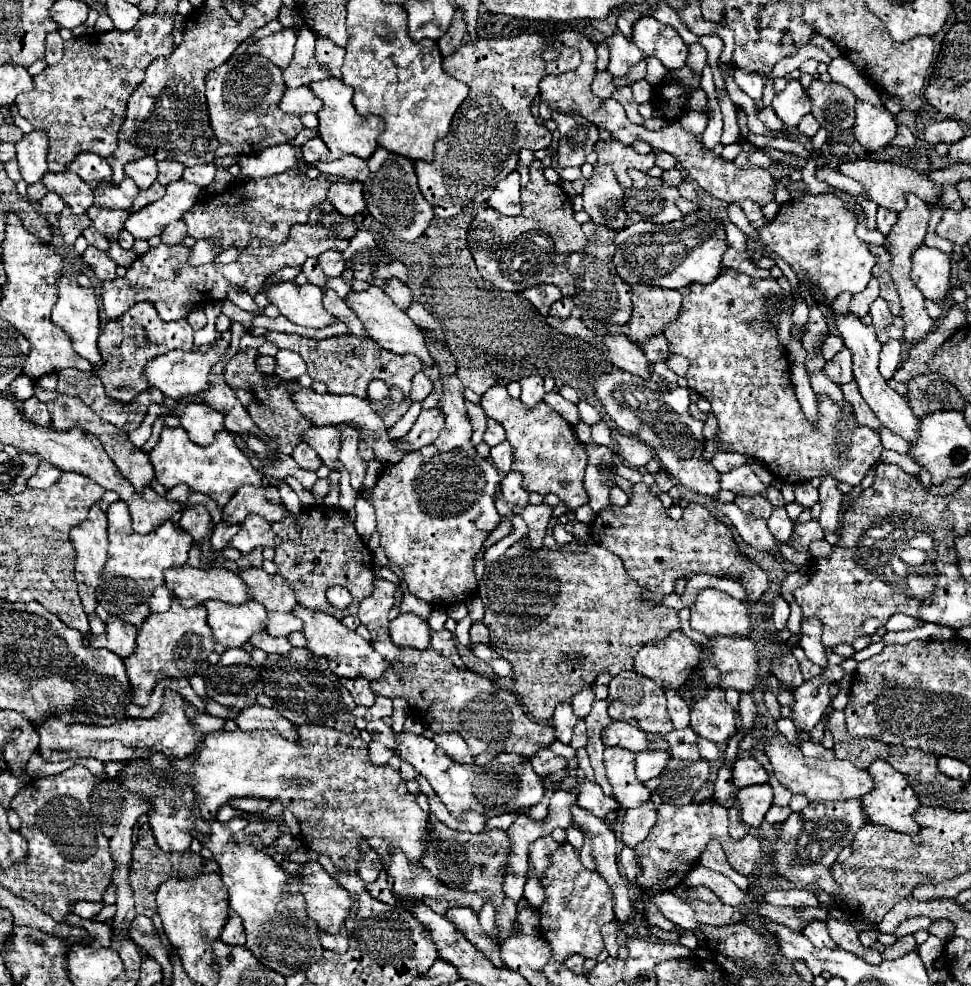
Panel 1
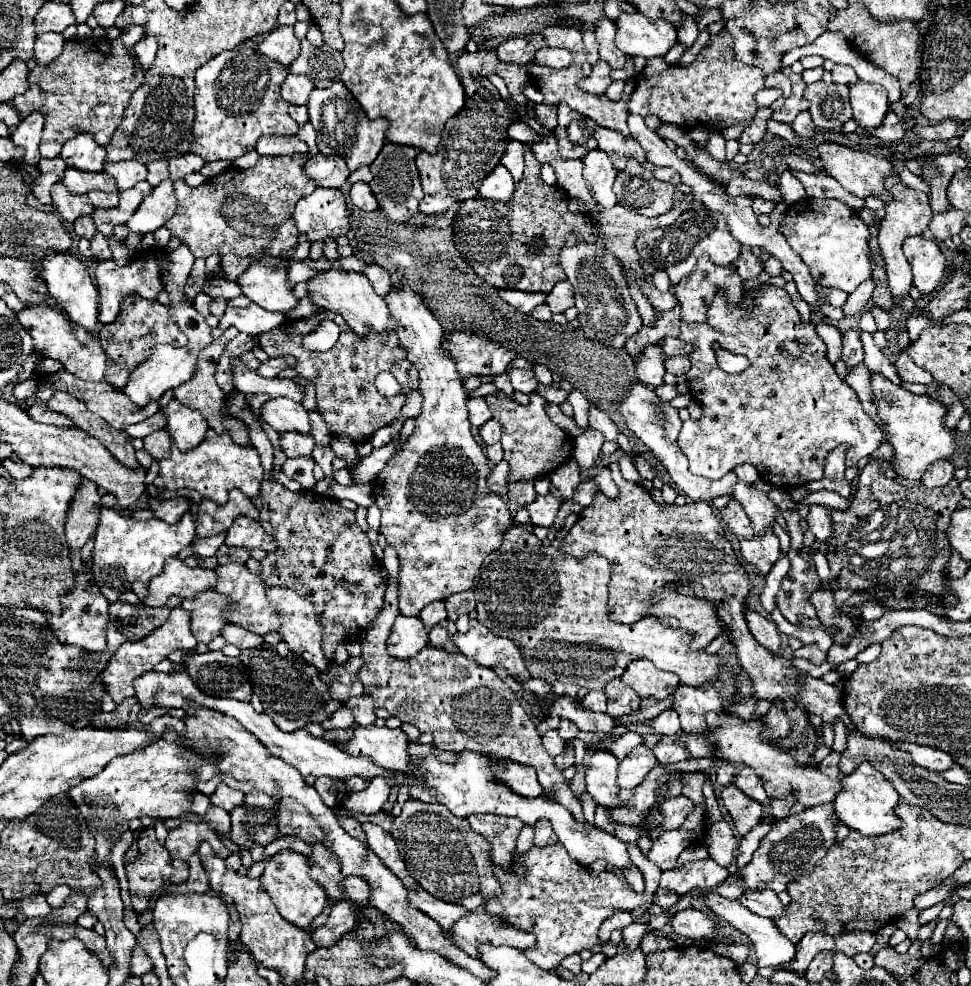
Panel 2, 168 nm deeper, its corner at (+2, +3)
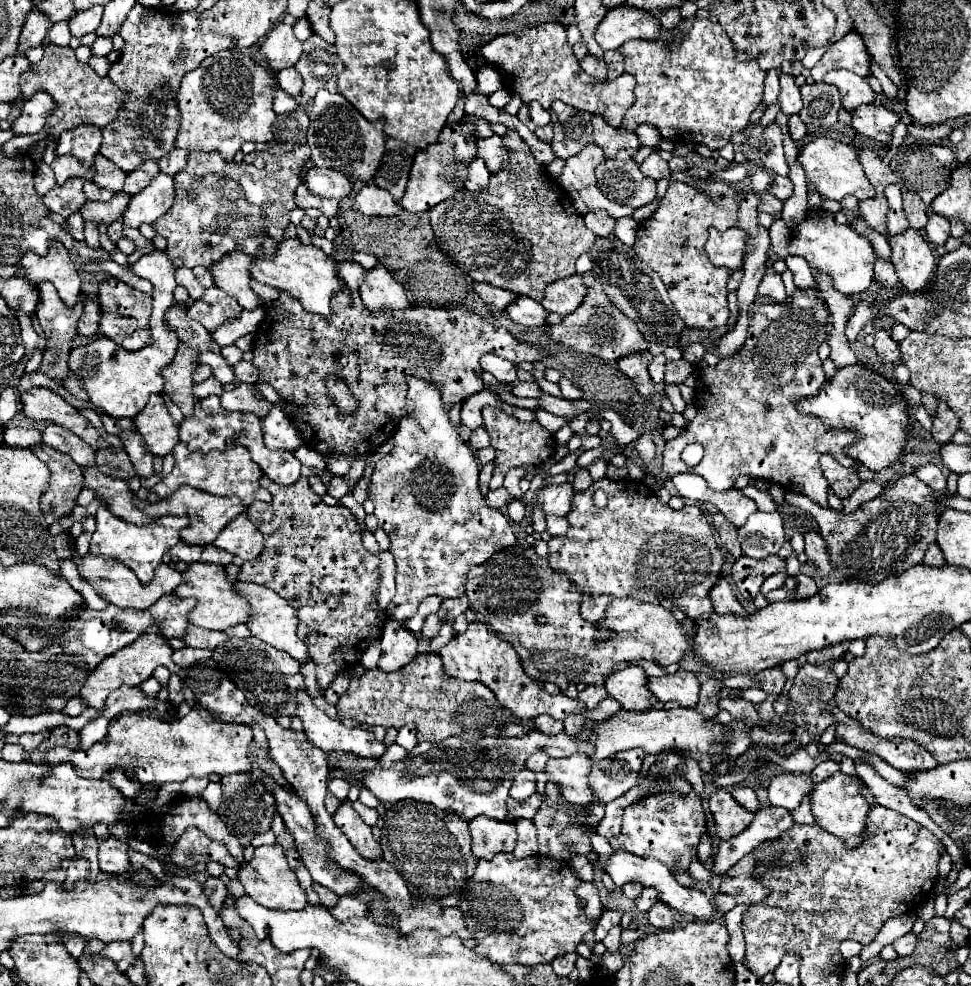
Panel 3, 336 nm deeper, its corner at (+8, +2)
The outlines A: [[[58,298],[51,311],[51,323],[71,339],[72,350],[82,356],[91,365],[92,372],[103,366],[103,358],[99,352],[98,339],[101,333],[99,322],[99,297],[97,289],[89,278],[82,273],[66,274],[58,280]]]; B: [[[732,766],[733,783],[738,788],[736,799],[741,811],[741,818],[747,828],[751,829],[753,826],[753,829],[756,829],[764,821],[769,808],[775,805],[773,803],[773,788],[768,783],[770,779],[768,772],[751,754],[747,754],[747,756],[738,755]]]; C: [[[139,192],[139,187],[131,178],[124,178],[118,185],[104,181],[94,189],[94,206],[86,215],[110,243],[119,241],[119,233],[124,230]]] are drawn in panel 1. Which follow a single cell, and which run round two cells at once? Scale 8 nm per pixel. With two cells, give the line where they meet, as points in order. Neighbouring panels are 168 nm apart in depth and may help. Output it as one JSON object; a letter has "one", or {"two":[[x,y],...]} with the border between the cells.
{"A":"one","B":{"two":[[767,783],[754,783],[738,789]]},"C":{"two":[[94,205],[111,209],[123,209],[129,213]]}}

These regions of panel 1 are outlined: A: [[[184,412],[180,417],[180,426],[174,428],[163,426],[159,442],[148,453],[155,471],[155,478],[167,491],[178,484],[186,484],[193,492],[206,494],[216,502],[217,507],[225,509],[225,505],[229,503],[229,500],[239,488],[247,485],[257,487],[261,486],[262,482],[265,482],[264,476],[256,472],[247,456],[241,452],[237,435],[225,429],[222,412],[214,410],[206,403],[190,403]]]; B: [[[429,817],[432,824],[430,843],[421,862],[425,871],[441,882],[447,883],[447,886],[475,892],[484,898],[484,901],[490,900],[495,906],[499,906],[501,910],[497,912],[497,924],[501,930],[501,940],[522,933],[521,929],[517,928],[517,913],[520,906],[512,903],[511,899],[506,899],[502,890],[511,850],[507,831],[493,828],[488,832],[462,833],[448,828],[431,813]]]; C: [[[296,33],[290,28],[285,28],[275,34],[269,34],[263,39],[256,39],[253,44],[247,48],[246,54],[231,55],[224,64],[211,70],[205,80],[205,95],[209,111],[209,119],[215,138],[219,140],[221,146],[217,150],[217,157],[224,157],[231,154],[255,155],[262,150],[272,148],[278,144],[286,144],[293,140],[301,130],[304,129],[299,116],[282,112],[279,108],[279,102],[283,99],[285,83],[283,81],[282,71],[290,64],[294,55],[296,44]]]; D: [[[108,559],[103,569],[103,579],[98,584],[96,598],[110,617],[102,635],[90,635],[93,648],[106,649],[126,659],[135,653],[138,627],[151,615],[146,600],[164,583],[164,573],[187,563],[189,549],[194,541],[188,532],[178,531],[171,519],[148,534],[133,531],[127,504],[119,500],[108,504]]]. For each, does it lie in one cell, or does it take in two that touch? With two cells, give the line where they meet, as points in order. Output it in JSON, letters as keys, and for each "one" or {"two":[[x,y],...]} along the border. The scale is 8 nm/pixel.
{"A":{"two":[[181,425],[188,436],[201,445],[208,444],[224,429]]},"B":"one","C":{"two":[[247,53],[263,55],[281,71]]},"D":{"two":[[110,616],[119,617],[137,627]]}}

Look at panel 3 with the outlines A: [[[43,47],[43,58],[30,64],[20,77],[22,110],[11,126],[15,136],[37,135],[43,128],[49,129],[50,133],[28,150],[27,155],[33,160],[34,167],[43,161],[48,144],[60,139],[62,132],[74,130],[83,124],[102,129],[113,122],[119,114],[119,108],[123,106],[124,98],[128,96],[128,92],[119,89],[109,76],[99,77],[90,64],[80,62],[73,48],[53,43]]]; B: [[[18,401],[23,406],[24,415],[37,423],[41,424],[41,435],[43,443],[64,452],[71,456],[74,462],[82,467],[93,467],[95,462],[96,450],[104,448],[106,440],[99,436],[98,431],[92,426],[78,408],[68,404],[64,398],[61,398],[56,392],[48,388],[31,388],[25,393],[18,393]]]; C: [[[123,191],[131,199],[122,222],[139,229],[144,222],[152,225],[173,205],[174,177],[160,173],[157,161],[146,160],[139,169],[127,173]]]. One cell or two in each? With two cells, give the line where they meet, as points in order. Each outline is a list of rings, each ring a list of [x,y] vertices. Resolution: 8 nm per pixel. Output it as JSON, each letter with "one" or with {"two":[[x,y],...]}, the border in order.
{"A":{"two":[[21,102],[39,91],[44,91],[54,101],[55,107],[46,117],[44,127]]},"B":{"two":[[42,423],[47,420],[64,425],[95,450]]},"C":{"two":[[159,172],[147,185],[131,196]]}}

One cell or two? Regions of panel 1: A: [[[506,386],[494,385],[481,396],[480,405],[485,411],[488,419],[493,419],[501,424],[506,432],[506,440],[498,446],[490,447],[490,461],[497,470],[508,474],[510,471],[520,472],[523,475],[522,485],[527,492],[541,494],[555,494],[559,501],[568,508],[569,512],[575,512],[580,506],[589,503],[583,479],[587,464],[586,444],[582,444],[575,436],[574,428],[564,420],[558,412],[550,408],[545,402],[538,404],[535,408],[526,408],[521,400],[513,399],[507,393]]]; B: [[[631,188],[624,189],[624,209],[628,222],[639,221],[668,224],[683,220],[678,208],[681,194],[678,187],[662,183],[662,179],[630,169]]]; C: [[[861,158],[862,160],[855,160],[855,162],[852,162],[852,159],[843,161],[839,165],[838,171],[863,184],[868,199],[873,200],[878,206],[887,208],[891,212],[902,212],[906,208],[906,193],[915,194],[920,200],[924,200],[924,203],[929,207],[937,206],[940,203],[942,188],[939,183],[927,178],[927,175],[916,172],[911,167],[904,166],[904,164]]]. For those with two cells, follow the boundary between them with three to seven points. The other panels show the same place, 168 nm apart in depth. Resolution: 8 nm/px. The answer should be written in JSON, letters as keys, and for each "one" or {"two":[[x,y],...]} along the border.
{"A":{"two":[[506,439],[512,449],[512,470]]},"B":"one","C":"one"}

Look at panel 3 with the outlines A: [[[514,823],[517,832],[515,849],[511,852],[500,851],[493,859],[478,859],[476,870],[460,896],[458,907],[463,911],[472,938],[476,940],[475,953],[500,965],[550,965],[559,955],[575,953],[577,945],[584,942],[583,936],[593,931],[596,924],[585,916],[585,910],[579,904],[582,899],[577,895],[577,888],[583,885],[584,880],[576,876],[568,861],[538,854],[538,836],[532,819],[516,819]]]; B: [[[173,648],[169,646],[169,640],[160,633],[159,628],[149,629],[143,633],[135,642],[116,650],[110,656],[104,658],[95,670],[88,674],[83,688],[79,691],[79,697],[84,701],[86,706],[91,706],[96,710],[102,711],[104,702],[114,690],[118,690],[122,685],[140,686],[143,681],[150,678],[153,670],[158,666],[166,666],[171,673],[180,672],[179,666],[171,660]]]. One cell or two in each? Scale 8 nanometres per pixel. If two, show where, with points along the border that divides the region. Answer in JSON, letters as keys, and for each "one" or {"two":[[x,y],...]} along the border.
{"A":{"two":[[510,852],[517,857],[537,853]]},"B":"one"}

